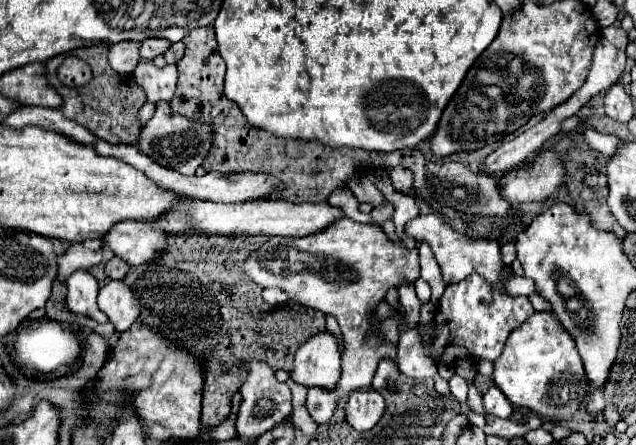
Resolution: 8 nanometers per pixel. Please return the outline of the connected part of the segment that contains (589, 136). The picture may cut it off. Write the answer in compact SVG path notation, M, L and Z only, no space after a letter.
M588 127L584 131L584 143L590 149L602 153L606 159L610 159L612 153L616 153L616 147L620 147L620 139L618 137L614 137L614 135L602 135L602 133L594 131L592 127Z

